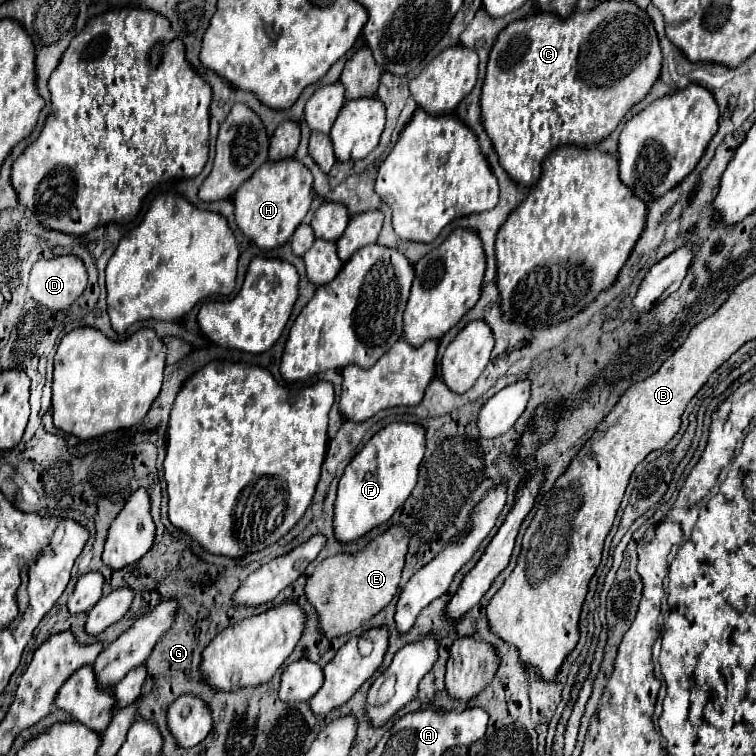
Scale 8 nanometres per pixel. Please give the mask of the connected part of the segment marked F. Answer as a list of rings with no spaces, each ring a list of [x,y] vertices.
[[[390,423],[378,431],[346,465],[334,503],[334,537],[340,543],[358,541],[374,527],[386,523],[404,505],[416,487],[426,445],[424,433],[426,431],[414,423]]]

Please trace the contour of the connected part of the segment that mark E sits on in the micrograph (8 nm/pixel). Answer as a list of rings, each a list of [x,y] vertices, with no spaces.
[[[392,525],[388,531],[370,541],[364,551],[356,555],[334,555],[316,565],[304,593],[318,613],[318,627],[324,637],[334,639],[338,635],[356,631],[392,601],[400,585],[406,549],[408,533],[404,525]]]

